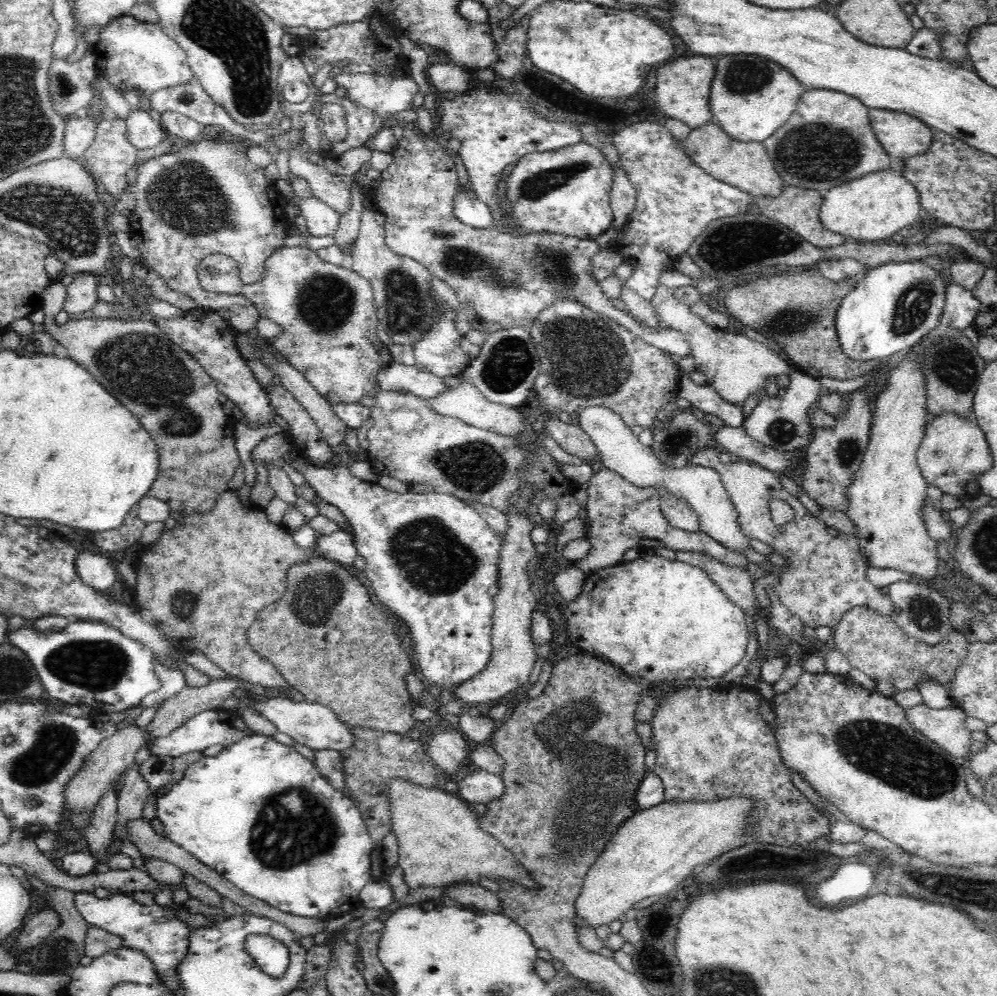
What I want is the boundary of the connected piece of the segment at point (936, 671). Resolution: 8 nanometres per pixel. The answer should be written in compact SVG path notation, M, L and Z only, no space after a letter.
M866 606L850 608L840 622L834 627L831 645L846 657L852 667L859 668L875 680L889 678L897 692L916 690L924 680L936 680L952 690L954 676L961 668L970 644L966 634L952 632L938 644L921 643L918 639L906 634L890 616L884 616Z

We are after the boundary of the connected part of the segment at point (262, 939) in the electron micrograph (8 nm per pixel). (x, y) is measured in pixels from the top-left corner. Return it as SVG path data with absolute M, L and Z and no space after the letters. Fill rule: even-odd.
M248 934L244 947L264 973L280 978L290 962L290 951L277 937L270 934Z

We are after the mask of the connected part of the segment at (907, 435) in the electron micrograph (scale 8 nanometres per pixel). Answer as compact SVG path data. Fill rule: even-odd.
M948 280L945 288L945 305L940 316L940 322L936 328L929 330L904 356L895 369L891 370L888 378L888 388L878 393L873 402L869 445L865 450L860 470L852 476L852 482L848 486L848 510L847 516L853 520L859 531L859 548L861 554L867 559L869 566L876 566L887 571L890 568L914 574L922 579L921 586L932 586L940 580L942 563L939 560L937 547L939 546L930 538L922 508L924 502L929 500L926 494L928 483L918 466L917 450L920 448L927 421L930 418L927 412L926 391L924 390L924 373L918 367L920 354L926 346L934 344L936 340L951 336L958 338L968 326L974 326L976 316L979 314L981 304L972 292L958 283Z

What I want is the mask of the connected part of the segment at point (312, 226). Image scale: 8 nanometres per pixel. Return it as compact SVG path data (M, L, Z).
M278 180L275 182L276 189L288 199L289 204L298 204L299 210L302 212L306 226L311 235L314 236L334 236L336 230L340 226L340 213L336 209L328 206L318 198L297 198L293 194L292 184L287 180Z

